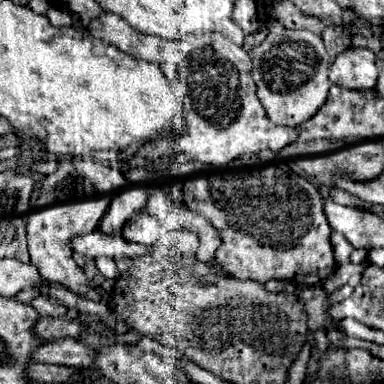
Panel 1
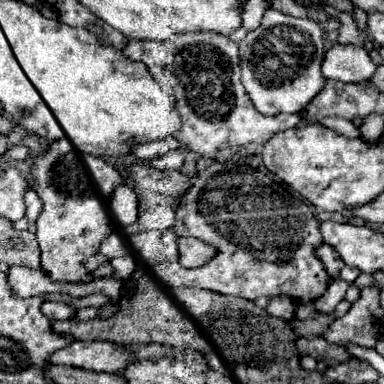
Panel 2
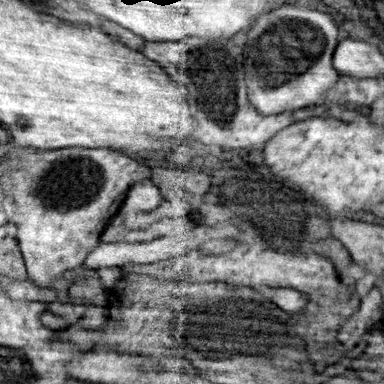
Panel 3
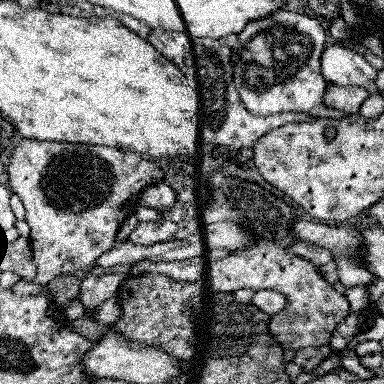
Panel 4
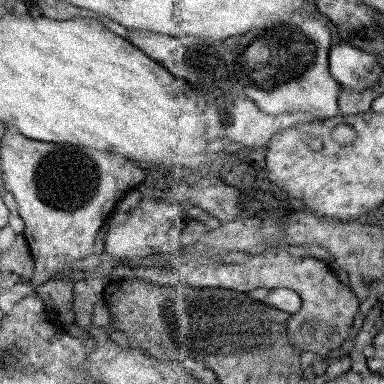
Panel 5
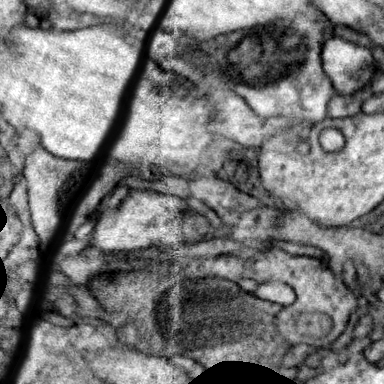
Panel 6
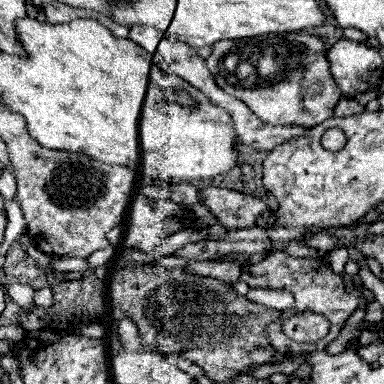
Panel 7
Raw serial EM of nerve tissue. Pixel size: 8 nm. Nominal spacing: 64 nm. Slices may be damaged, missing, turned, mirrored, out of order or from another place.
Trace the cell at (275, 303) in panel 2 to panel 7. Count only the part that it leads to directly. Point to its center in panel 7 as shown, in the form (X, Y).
(277, 299)

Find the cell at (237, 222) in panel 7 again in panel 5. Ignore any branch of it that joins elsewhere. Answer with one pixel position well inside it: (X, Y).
(216, 196)

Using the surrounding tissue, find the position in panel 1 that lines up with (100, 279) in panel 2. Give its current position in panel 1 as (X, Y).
(85, 278)

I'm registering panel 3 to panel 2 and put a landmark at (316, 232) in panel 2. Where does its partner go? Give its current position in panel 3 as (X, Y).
(326, 227)

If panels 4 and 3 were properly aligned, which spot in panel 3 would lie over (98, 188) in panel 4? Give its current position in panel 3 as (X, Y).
(88, 190)

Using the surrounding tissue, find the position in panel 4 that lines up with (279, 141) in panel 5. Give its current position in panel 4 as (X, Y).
(268, 143)

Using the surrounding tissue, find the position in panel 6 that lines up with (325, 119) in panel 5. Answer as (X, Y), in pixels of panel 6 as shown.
(314, 122)

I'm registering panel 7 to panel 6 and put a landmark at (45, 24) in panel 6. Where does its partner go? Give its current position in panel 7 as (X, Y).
(42, 14)

